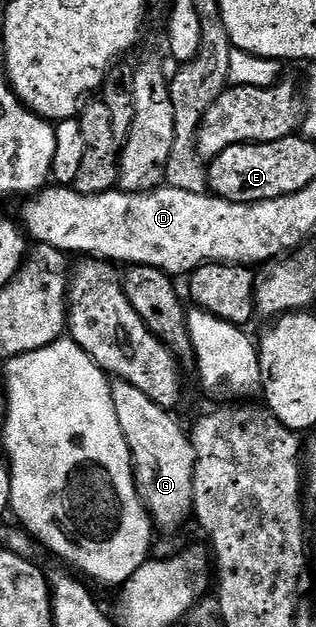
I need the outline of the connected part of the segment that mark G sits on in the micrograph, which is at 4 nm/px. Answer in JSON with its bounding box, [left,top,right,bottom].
[111,380,196,530]

